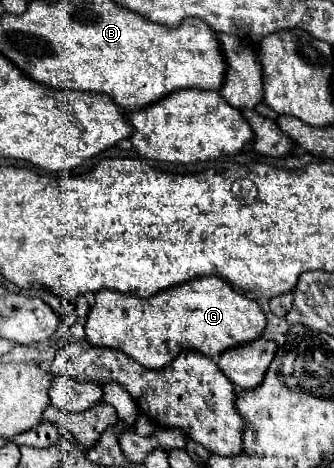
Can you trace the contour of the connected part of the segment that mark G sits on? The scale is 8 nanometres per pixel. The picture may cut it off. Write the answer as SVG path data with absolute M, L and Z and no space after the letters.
M200 277L158 291L148 299L102 289L86 319L86 339L128 353L148 369L162 369L182 351L196 351L218 359L226 349L258 339L266 329L266 315L258 301L242 297L220 277Z

